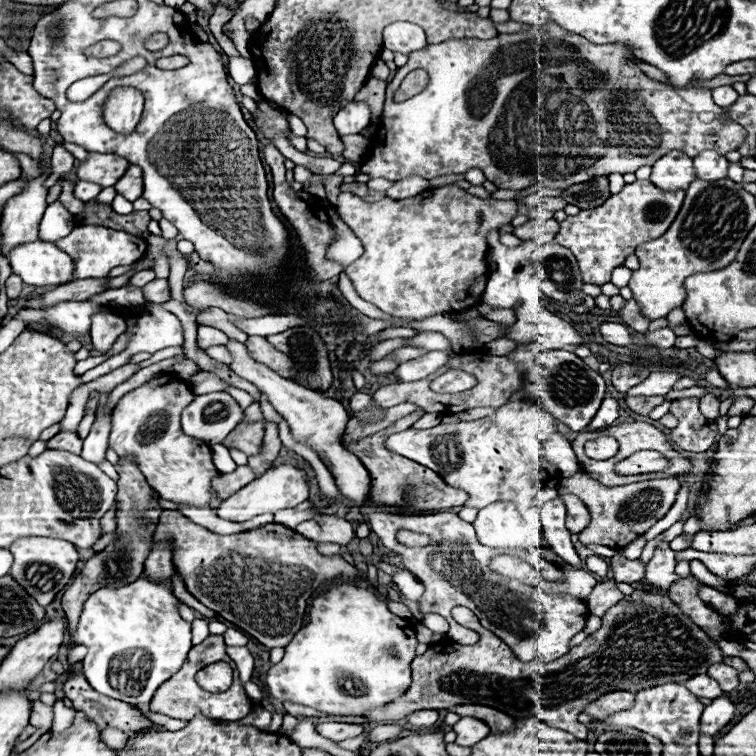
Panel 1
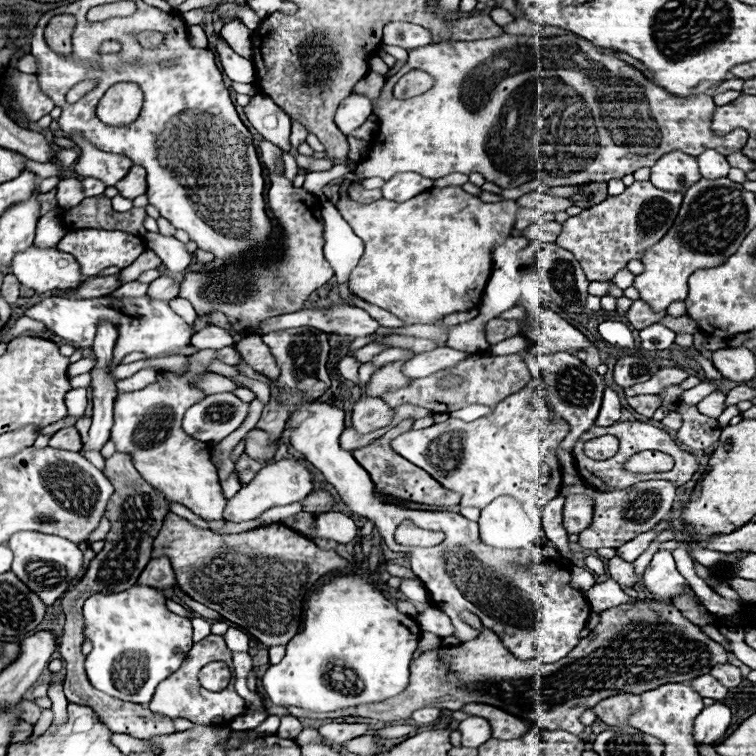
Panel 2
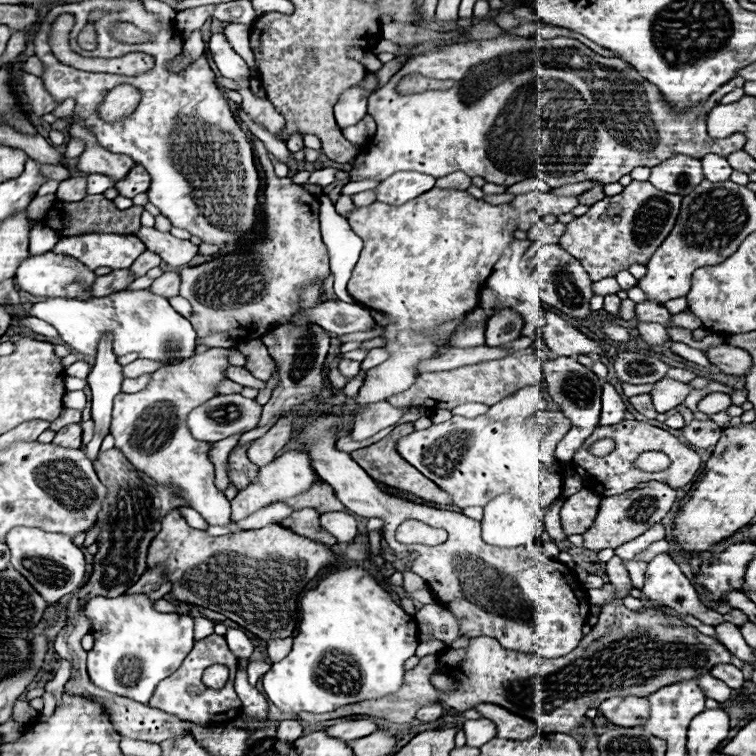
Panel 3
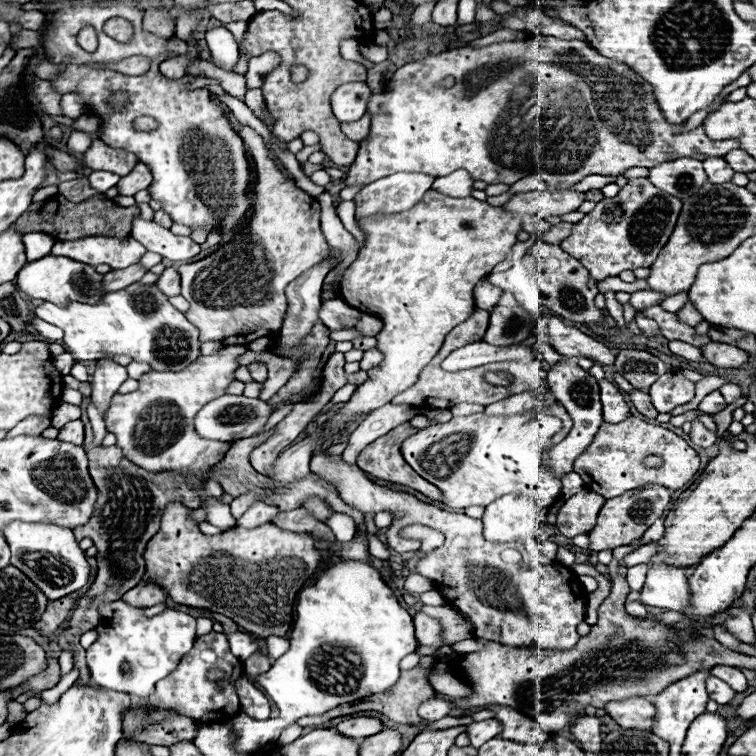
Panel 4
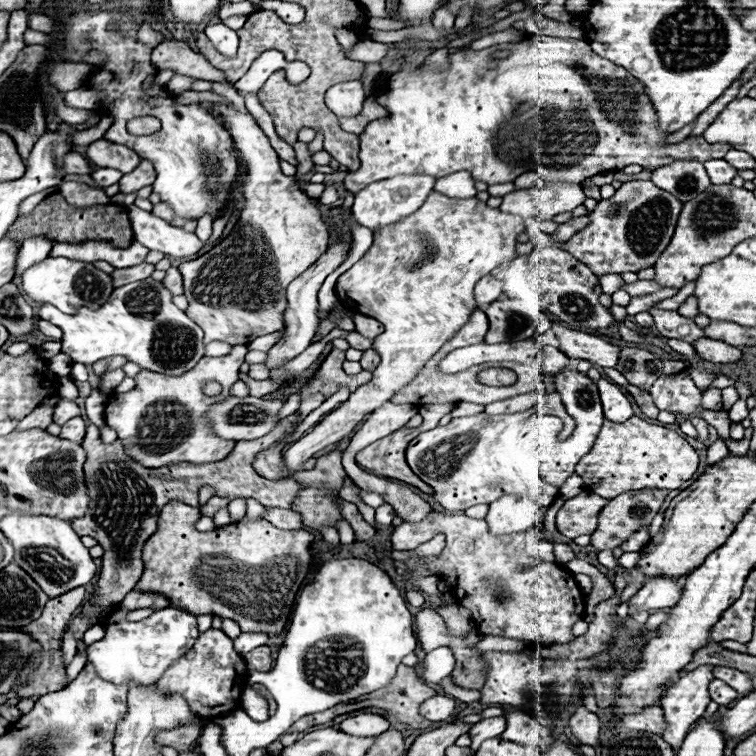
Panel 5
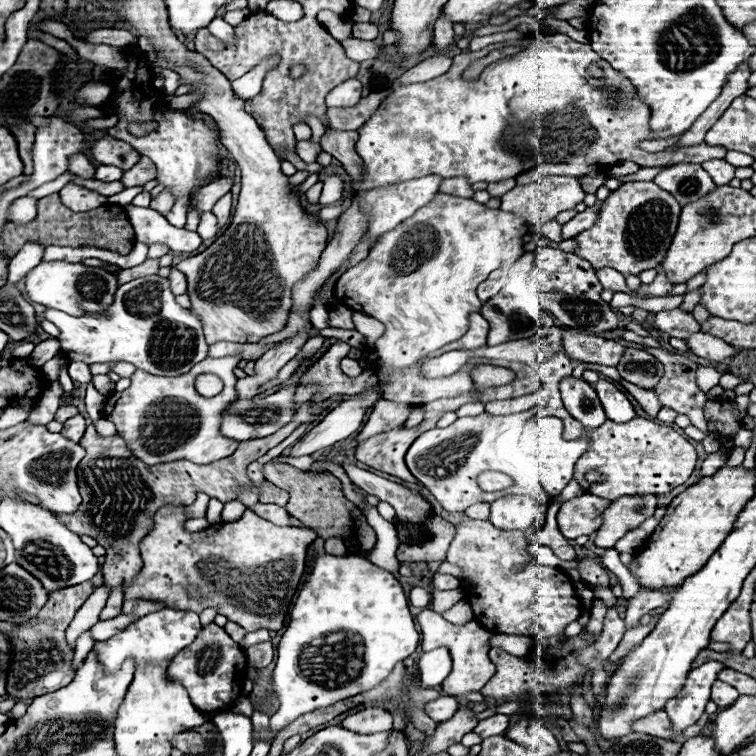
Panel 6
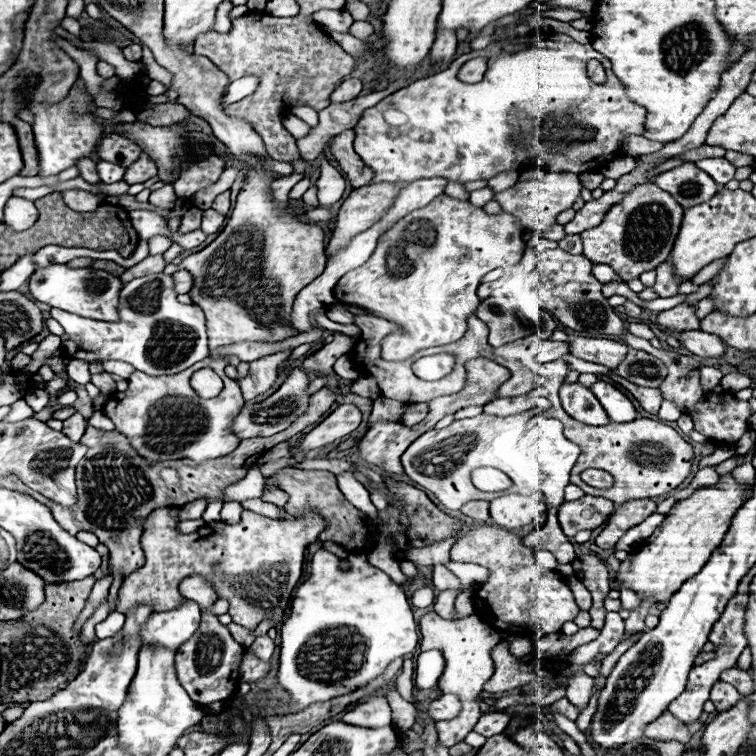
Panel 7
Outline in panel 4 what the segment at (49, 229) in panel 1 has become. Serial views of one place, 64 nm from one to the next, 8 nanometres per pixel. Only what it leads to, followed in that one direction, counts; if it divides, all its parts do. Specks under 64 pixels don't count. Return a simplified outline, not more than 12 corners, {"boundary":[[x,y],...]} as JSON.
{"boundary":[[46,232],[24,234],[26,258],[50,254],[56,238]]}

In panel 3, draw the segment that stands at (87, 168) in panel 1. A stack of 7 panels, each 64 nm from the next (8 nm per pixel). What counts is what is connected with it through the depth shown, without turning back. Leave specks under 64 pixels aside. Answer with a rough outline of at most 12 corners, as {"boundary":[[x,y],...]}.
{"boundary":[[72,126],[70,134],[84,142],[78,170],[122,180],[134,160],[116,156],[96,144],[92,132]]}

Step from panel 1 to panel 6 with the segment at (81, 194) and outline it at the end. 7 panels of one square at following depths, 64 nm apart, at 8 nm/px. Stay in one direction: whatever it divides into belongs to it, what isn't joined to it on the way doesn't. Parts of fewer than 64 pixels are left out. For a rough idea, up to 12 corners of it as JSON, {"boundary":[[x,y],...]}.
{"boundary":[[98,166],[94,178],[116,182],[122,178],[120,168]]}

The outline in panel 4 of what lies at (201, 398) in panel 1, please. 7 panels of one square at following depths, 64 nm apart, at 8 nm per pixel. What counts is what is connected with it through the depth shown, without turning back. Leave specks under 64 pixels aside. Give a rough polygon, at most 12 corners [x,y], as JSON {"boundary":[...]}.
{"boundary":[[224,394],[194,416],[198,436],[250,438],[272,410],[258,398]]}

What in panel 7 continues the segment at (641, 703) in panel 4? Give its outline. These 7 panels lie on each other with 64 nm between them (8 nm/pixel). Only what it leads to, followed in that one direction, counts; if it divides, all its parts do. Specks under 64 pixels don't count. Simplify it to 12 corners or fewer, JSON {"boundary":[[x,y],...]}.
{"boundary":[[670,712],[646,724],[644,736],[654,740],[690,740],[686,724]]}

